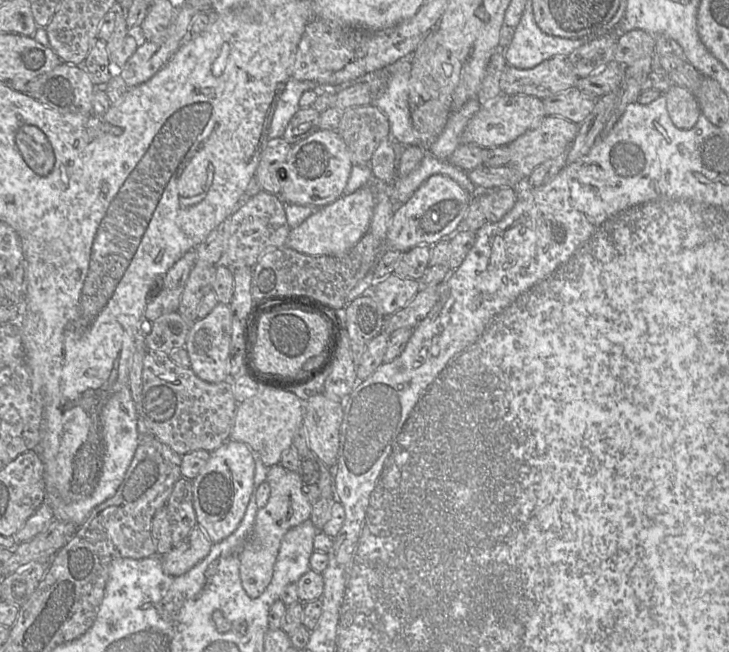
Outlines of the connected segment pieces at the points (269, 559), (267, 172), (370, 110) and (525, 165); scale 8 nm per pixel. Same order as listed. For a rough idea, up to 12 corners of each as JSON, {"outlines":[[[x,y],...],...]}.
{"outlines":[[[268,468],[268,503],[239,554],[252,599],[270,584],[284,535],[311,518],[297,472]],[[269,139],[255,172],[261,190],[280,195],[278,171],[292,145]],[[374,104],[344,110],[337,132],[353,165],[391,138]],[[546,116],[508,145],[527,179],[562,154],[579,125]]]}

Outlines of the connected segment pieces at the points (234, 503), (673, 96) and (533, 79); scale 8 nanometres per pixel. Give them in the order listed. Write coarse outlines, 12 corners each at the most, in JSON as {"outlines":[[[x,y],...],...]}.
{"outlines":[[[229,439],[192,480],[197,525],[212,543],[240,525],[252,449]],[[673,85],[664,95],[668,116],[682,130],[701,115],[693,92]],[[568,56],[508,65],[502,94],[545,99],[575,88]]]}

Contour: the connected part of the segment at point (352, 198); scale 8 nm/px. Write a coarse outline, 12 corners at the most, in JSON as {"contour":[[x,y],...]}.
{"contour":[[372,181],[320,207],[286,246],[342,257],[369,232]]}

